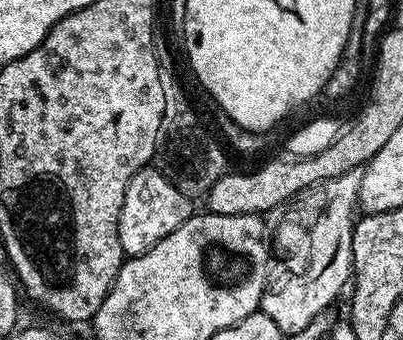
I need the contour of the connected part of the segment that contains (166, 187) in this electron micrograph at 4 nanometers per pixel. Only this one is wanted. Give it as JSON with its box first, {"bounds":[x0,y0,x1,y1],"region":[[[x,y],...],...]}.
{"bounds":[120,165,192,256],"region":[[[153,165],[145,166],[132,180],[128,180],[128,192],[124,192],[124,208],[120,208],[120,248],[123,255],[133,256],[148,252],[164,236],[176,232],[180,224],[192,217],[191,195],[173,186]]]}

